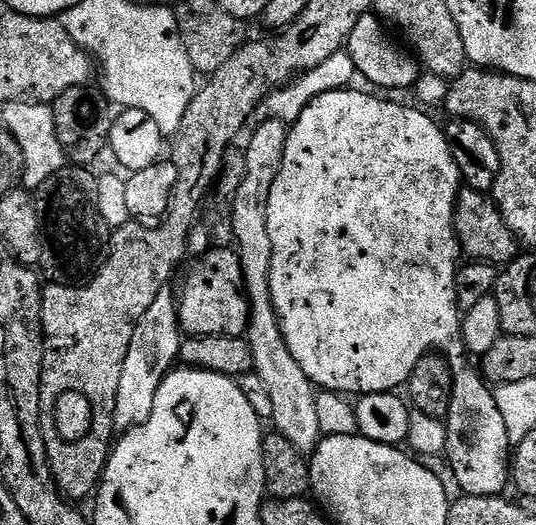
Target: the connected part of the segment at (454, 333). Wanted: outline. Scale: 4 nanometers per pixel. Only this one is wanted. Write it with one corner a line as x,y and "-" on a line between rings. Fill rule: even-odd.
355,87
328,91
308,107
292,122
288,129
288,143
284,147
284,163
280,167
280,175
276,179
273,193
268,201
268,235
272,238
272,271
270,286
272,287
272,303
278,312
282,324
282,334
288,343
297,362
308,379
314,382
319,390
341,395
365,395
368,393
389,393
398,391
409,382
412,371
420,359
428,353
439,352
450,362
454,372
456,386
456,405
462,408
462,422
458,425
458,441
447,440
445,456
450,457
450,469
458,480
461,492
468,497
497,497
505,494
506,484
512,481
512,439
508,435
508,427
504,423
504,415
500,415
500,407
496,407
494,389
488,384
485,376
477,368
470,366
471,358
462,342
463,314
458,307
458,270
460,268
460,246
454,230
454,215
458,208
458,194
463,188
462,173
456,167
456,159
452,159
450,141
445,135
443,126
437,125
429,112
409,110
408,107
397,106
386,102
382,95
373,97
370,93
361,93

